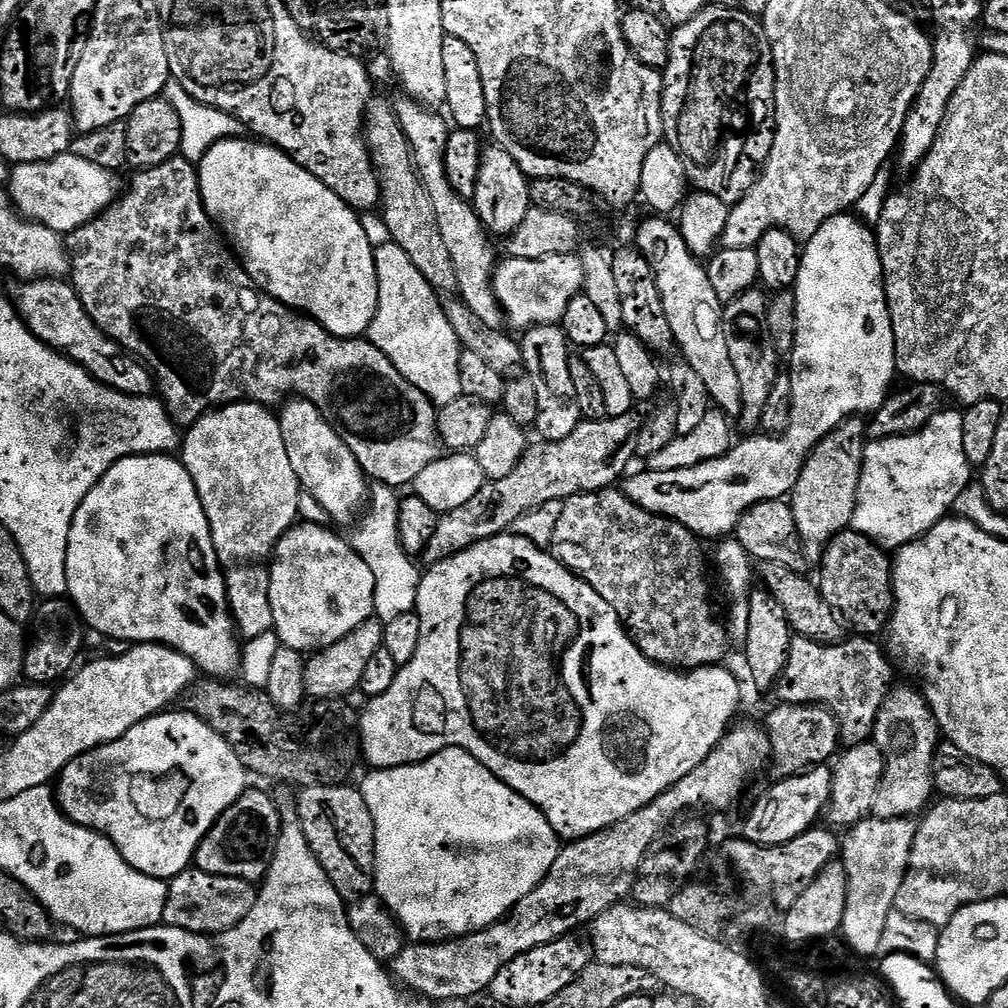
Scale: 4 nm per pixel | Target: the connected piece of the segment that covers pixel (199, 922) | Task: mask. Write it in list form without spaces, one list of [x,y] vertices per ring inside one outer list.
[[[189,870],[175,876],[168,884],[163,923],[167,927],[181,928],[187,932],[225,932],[238,926],[238,922],[242,922],[242,918],[254,910],[257,895],[258,888],[253,881]]]

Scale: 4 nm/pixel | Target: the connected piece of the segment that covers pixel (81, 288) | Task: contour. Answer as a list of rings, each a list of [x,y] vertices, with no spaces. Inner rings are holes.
[[[181,154],[174,155],[160,165],[152,168],[142,168],[135,173],[136,177],[128,184],[128,189],[123,189],[122,195],[113,200],[95,220],[86,222],[78,230],[67,233],[66,247],[70,261],[70,283],[76,289],[82,306],[86,306],[86,314],[94,318],[94,322],[110,338],[114,338],[116,344],[121,344],[126,351],[134,356],[139,356],[144,364],[156,378],[159,399],[162,401],[173,420],[180,426],[191,426],[197,424],[203,416],[226,404],[239,404],[251,402],[265,406],[280,406],[289,398],[309,400],[330,422],[330,426],[350,446],[350,454],[359,462],[360,469],[369,481],[376,484],[384,484],[387,488],[397,490],[412,486],[418,474],[430,466],[442,456],[442,445],[436,435],[437,405],[433,404],[418,386],[406,382],[402,374],[366,338],[353,338],[350,336],[335,336],[330,334],[321,324],[312,319],[311,316],[303,315],[288,308],[282,302],[278,302],[272,296],[253,284],[248,277],[248,271],[240,263],[235,251],[226,243],[225,237],[221,235],[215,224],[208,216],[204,203],[200,197],[200,174],[195,163],[192,163]]]

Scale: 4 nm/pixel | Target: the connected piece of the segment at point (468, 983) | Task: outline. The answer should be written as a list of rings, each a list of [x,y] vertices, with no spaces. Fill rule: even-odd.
[[[759,723],[740,724],[724,733],[716,749],[712,751],[703,762],[686,778],[682,778],[670,790],[666,790],[654,802],[642,806],[630,818],[618,822],[601,832],[595,832],[589,836],[583,836],[580,840],[565,843],[560,853],[554,858],[554,866],[542,878],[542,882],[522,902],[512,907],[512,911],[503,920],[494,922],[477,932],[471,932],[465,936],[455,936],[452,940],[434,940],[431,942],[412,942],[403,948],[395,958],[390,961],[390,971],[397,984],[401,988],[426,1000],[439,1002],[439,1000],[468,1000],[479,992],[487,993],[492,987],[498,970],[506,966],[506,962],[514,962],[518,954],[526,954],[538,946],[546,946],[550,942],[560,940],[566,935],[575,933],[575,928],[591,925],[606,910],[610,910],[615,904],[627,901],[632,895],[632,887],[636,877],[640,875],[640,867],[650,850],[650,846],[664,832],[667,832],[673,824],[677,823],[685,815],[692,814],[695,808],[717,808],[724,812],[744,792],[751,776],[756,776],[765,767],[769,767],[772,759],[772,751],[768,742],[768,734]]]

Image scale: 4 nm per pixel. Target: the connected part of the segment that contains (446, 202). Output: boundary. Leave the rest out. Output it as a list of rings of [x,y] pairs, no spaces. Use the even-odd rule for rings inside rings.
[[[407,98],[397,99],[394,111],[396,121],[402,126],[408,145],[412,148],[416,173],[420,175],[426,194],[430,194],[430,202],[438,218],[438,230],[442,230],[442,239],[446,241],[446,250],[450,250],[450,262],[454,262],[454,274],[458,276],[456,292],[483,322],[490,327],[500,328],[505,323],[505,314],[492,289],[492,274],[496,270],[498,255],[492,249],[490,233],[478,218],[475,208],[451,188],[446,176],[444,150],[450,133],[449,121],[436,113],[439,111]]]

